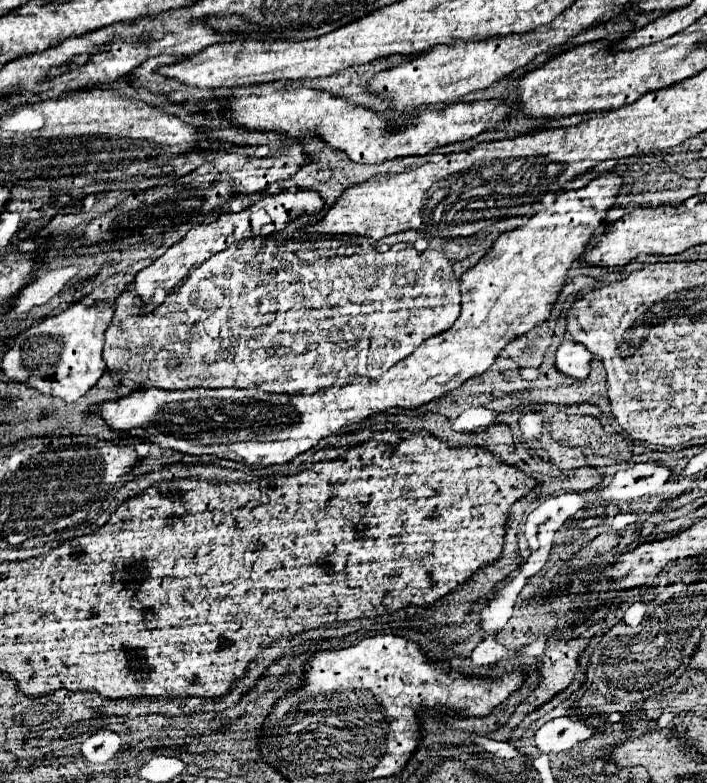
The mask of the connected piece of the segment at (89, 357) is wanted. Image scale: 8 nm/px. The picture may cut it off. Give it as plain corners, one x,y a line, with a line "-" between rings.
107,301
93,305
71,303
65,311
45,317
27,331
9,339
7,353
1,359
1,369
11,381
21,381
45,395
61,397
63,401
77,401
85,395
105,373
101,357
105,329
113,317
113,307

